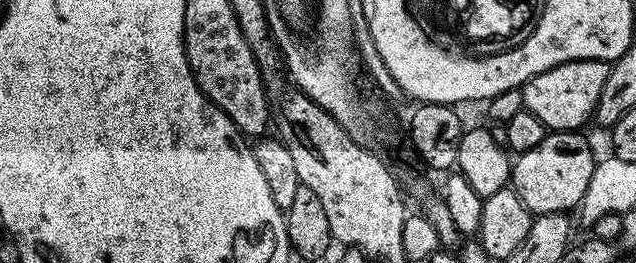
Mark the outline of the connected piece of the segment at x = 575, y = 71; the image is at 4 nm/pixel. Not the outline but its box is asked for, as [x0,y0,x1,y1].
[520,58,611,131]

